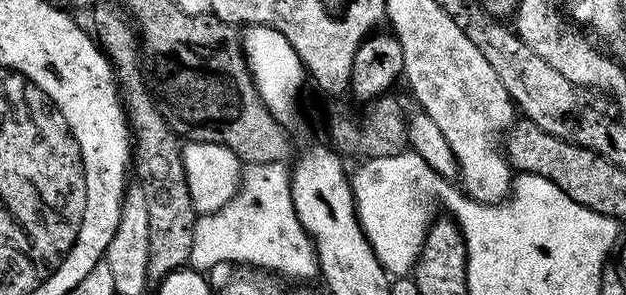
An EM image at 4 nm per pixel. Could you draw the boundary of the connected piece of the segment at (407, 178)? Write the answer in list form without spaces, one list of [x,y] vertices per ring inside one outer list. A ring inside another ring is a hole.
[[[407,149],[392,157],[380,157],[379,159],[367,159],[359,162],[359,167],[352,171],[350,188],[354,194],[354,208],[358,211],[358,224],[362,226],[362,232],[366,240],[372,245],[376,257],[382,262],[382,266],[394,277],[406,277],[413,272],[418,254],[422,252],[422,243],[426,239],[426,232],[430,230],[431,223],[436,218],[434,209],[436,203],[452,203],[460,191],[452,185],[451,180],[438,175],[429,167],[417,152]]]

